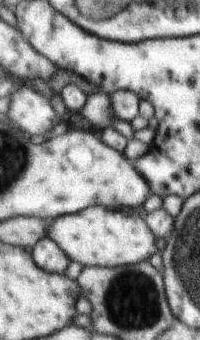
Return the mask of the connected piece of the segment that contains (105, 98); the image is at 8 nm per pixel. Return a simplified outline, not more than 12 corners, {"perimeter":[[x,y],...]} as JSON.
{"perimeter":[[95,90],[74,116],[96,132],[113,126],[131,138],[129,122],[113,118],[109,93]]}

